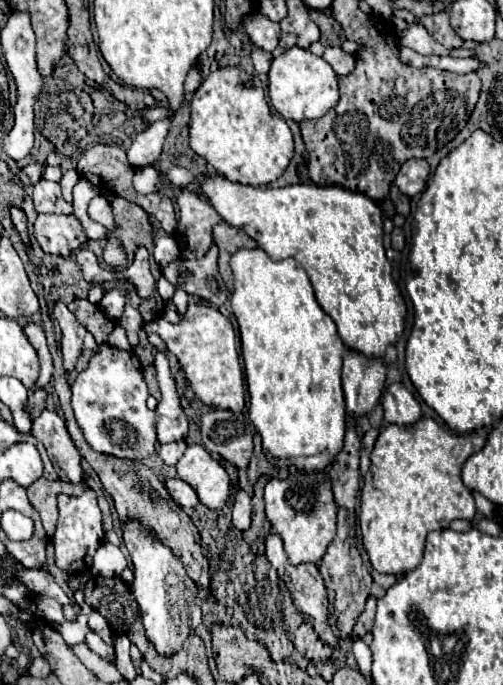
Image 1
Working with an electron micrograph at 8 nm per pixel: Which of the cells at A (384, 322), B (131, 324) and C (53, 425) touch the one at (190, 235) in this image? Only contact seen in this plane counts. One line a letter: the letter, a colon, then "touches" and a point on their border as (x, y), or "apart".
A: touches (215, 210)
B: apart
C: apart

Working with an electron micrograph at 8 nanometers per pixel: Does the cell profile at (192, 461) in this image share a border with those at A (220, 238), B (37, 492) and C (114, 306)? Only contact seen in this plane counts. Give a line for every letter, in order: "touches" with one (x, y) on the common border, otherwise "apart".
A: apart
B: apart
C: apart

